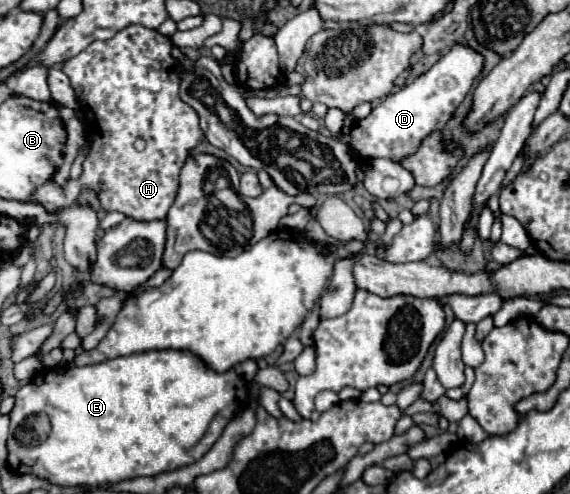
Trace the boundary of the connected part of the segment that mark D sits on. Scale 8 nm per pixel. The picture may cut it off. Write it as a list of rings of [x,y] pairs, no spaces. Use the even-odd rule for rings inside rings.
[[[454,45],[444,57],[440,57],[440,61],[436,65],[432,65],[424,75],[416,77],[412,83],[404,85],[402,89],[390,93],[378,107],[372,109],[372,113],[364,119],[358,119],[354,125],[352,125],[352,131],[350,131],[350,149],[354,151],[356,159],[358,161],[368,161],[368,159],[376,159],[376,157],[384,157],[384,159],[392,159],[396,163],[402,163],[406,157],[414,155],[422,141],[434,133],[434,131],[440,131],[446,121],[452,117],[454,109],[464,101],[466,93],[470,91],[476,75],[480,75],[482,71],[482,65],[484,65],[484,59],[482,55],[478,55],[474,49],[470,47],[464,47],[464,45]]]

